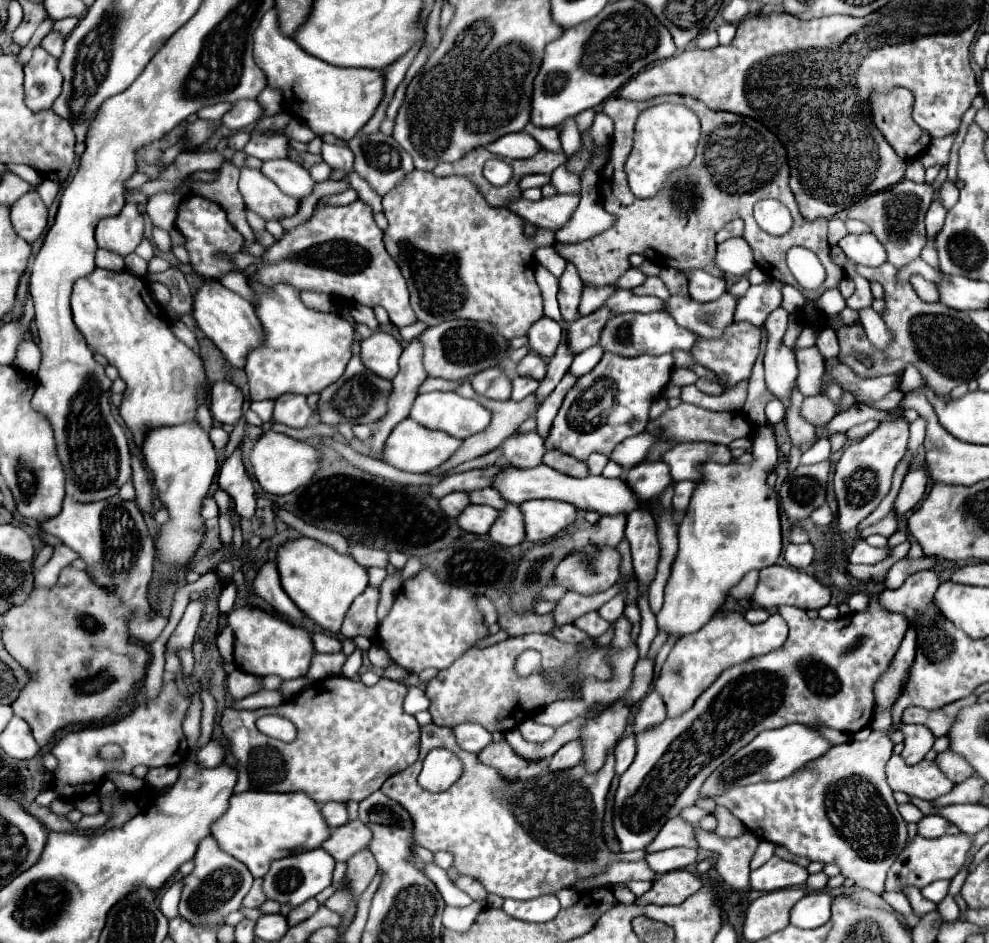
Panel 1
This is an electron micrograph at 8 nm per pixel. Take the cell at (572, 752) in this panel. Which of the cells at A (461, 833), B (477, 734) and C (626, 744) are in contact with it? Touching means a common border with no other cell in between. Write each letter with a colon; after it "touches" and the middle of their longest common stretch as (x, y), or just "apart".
A: touches (564, 769)
B: apart
C: apart

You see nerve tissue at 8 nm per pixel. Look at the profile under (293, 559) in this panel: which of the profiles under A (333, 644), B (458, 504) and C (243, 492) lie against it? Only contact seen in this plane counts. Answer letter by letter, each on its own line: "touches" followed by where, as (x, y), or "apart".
A: touches (328, 632)
B: apart
C: apart

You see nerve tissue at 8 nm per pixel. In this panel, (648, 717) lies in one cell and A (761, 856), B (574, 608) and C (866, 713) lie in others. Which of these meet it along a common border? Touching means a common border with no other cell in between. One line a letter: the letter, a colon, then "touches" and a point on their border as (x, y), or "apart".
A: apart
B: apart
C: touches (653, 727)

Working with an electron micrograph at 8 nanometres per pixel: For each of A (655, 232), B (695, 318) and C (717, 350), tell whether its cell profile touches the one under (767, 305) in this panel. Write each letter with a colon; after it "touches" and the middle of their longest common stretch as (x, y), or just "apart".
A: touches (776, 278)
B: touches (734, 310)
C: touches (747, 322)

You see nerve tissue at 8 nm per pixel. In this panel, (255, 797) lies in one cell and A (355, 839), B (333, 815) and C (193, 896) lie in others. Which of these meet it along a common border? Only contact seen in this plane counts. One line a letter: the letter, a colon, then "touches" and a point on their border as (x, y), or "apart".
A: touches (326, 838)
B: touches (324, 818)
C: touches (232, 856)

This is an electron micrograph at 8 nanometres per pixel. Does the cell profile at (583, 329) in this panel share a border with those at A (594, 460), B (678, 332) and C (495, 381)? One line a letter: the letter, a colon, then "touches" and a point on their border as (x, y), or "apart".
A: apart
B: touches (603, 328)
C: apart

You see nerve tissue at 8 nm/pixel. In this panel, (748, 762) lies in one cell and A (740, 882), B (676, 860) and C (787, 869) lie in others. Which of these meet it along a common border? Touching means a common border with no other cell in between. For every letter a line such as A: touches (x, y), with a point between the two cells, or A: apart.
A: apart
B: apart
C: apart

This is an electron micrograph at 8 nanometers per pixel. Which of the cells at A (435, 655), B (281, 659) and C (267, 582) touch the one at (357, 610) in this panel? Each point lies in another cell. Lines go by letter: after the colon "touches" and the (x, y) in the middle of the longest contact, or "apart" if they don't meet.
A: touches (376, 630)
B: apart
C: apart

